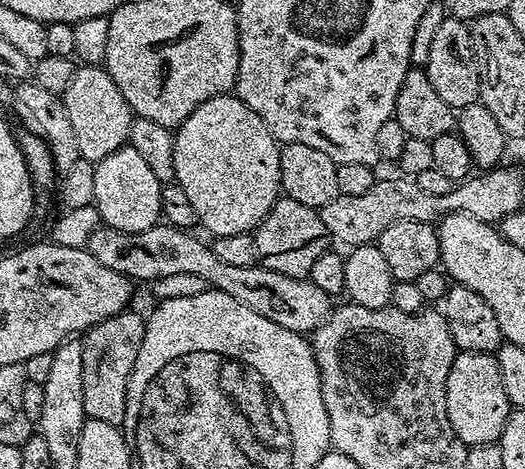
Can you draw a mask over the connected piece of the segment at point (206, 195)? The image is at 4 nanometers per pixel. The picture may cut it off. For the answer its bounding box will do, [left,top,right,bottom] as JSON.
[175,94,282,236]

